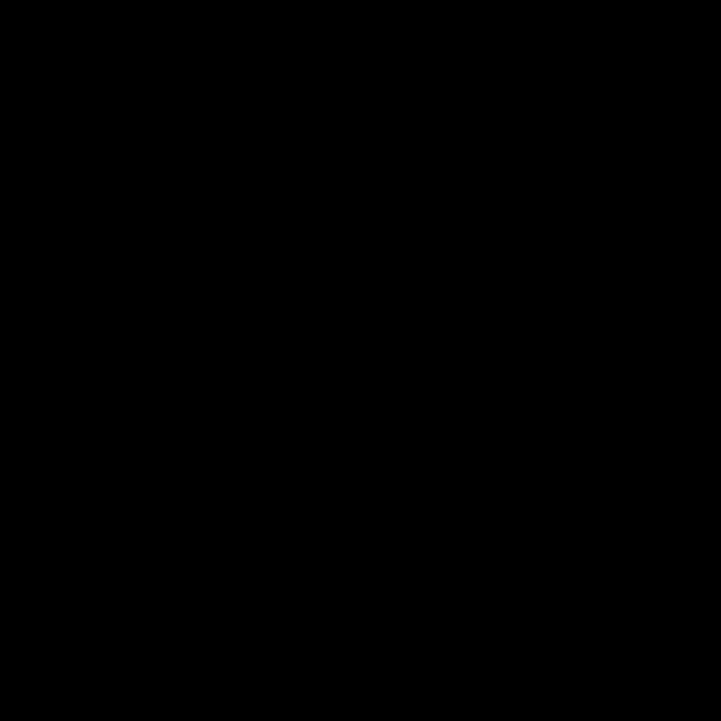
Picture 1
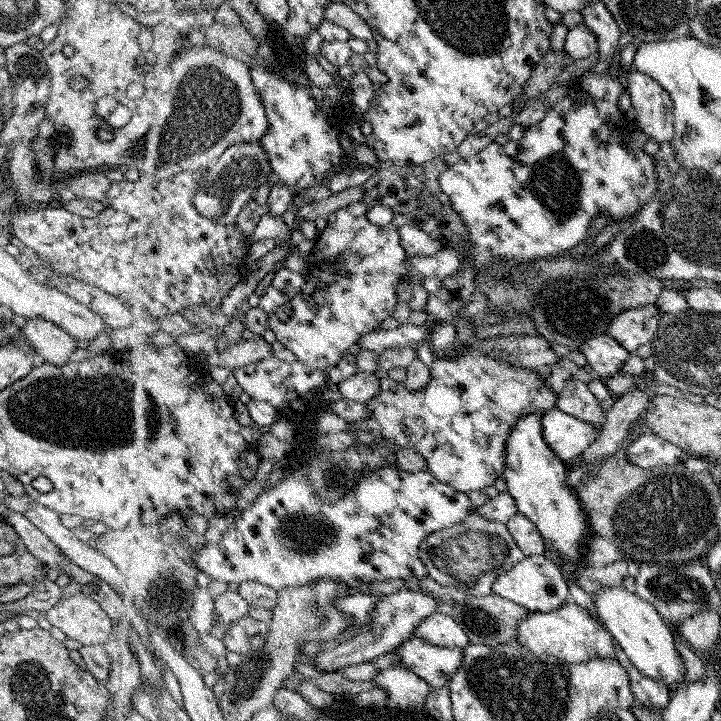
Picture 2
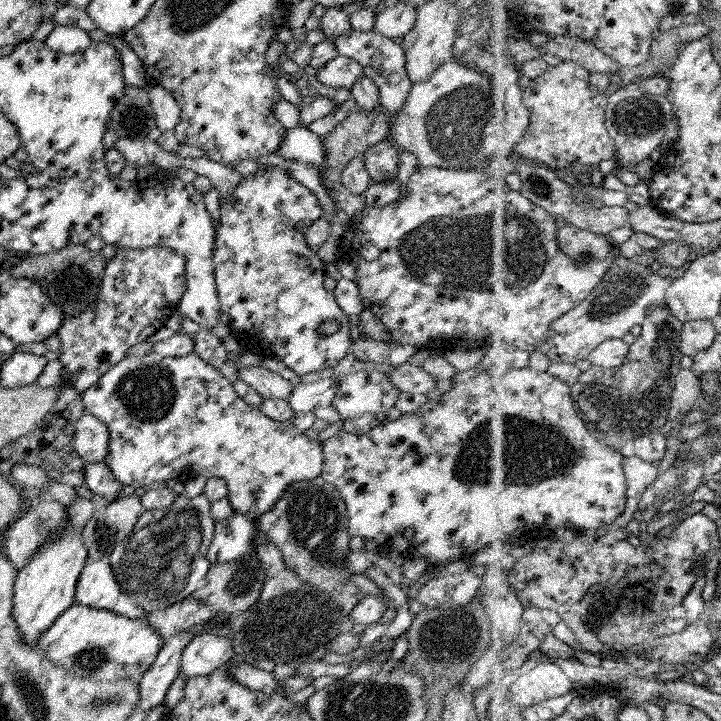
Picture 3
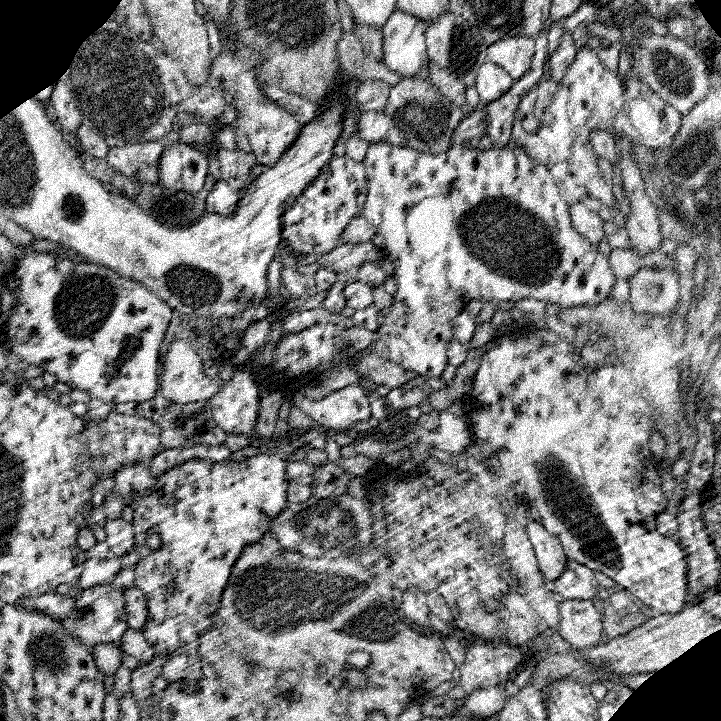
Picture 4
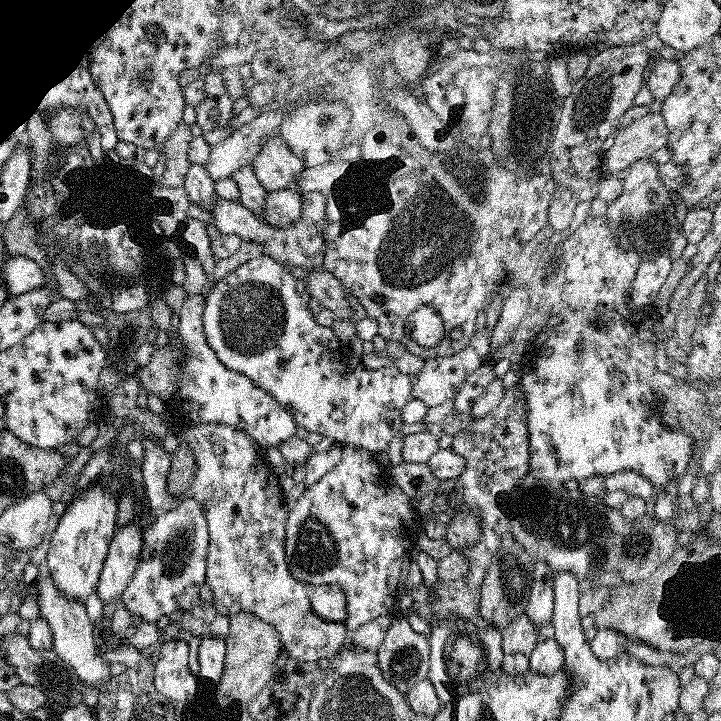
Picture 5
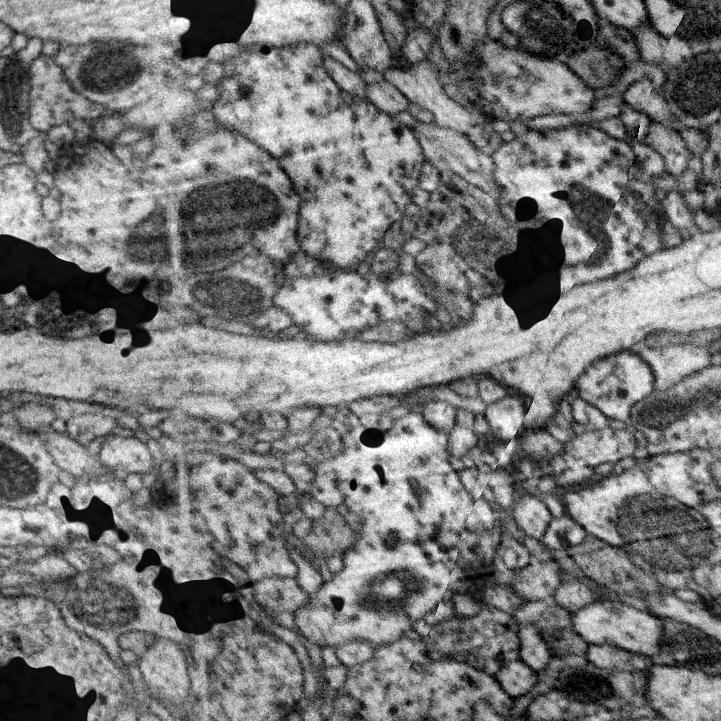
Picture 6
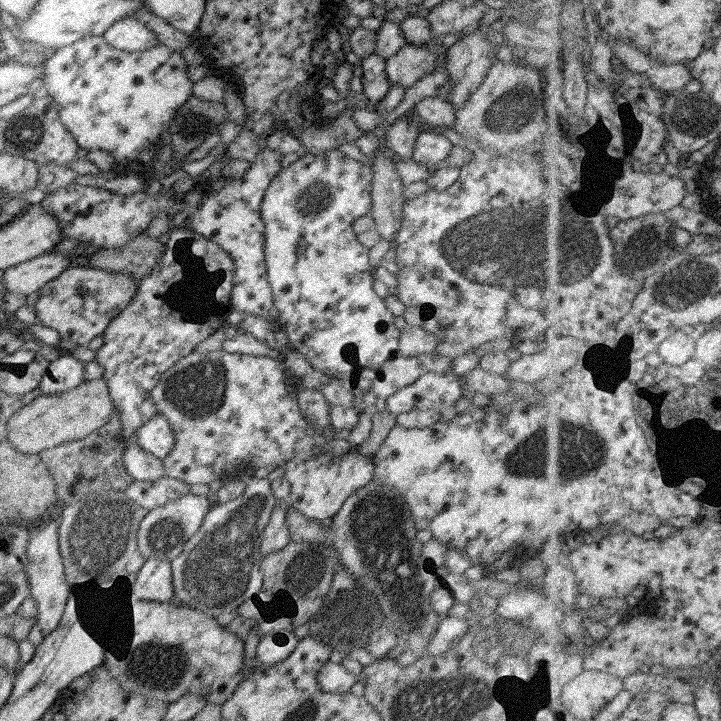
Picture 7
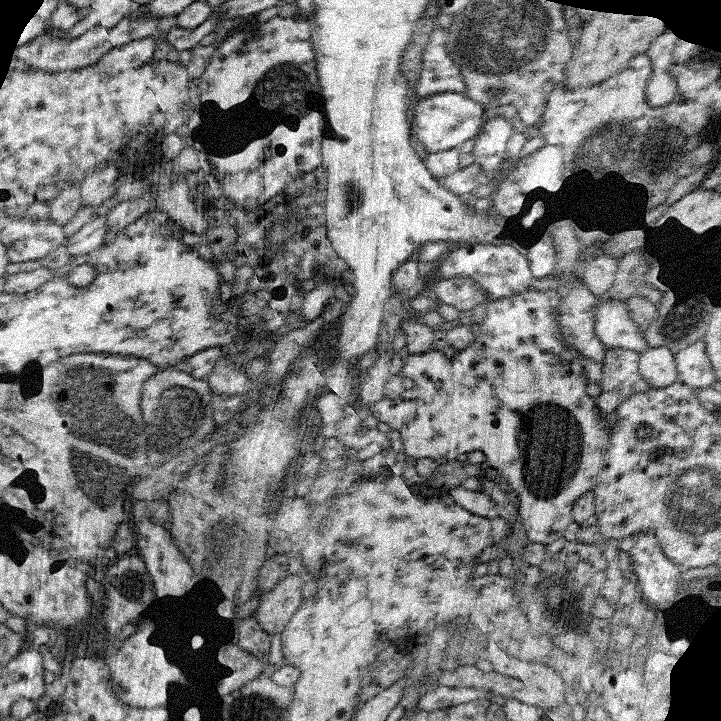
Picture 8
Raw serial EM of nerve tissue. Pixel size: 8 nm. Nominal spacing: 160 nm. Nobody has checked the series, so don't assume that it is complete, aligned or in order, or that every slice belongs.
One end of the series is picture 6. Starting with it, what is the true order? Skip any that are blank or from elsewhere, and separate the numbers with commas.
6, 8, 4, 2, 3, 7, 5

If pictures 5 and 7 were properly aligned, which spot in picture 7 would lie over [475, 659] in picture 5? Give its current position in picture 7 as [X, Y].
[226, 586]

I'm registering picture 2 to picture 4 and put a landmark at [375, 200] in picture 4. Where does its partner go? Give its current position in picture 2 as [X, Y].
[437, 476]

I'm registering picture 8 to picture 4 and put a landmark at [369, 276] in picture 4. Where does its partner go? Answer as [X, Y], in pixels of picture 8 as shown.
[445, 349]

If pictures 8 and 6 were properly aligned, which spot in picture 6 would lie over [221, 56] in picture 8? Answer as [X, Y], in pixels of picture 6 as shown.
[605, 142]

